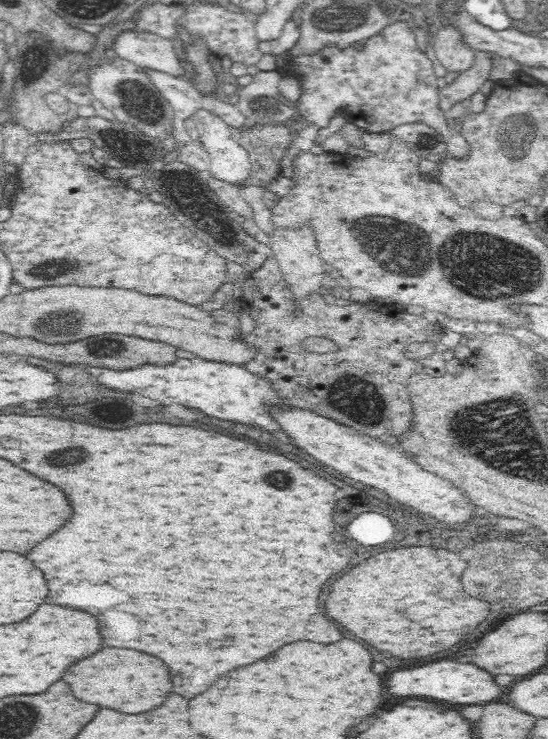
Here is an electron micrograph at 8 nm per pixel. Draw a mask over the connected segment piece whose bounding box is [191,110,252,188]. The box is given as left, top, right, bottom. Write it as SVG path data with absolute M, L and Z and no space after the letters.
M198 110L191 120L198 131L199 142L212 160L208 167L209 176L234 188L244 187L252 166L246 150L230 137L231 126L206 110Z

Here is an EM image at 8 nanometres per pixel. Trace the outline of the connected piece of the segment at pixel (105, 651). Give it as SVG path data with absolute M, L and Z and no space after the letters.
M100 648L98 652L70 664L60 678L70 686L74 698L126 714L136 714L158 706L170 690L168 670L158 658L120 648Z

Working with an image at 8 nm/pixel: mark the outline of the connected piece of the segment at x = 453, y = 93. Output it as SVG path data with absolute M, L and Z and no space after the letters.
M475 51L472 66L462 71L452 84L447 84L445 88L439 89L439 106L443 112L448 112L458 102L470 99L472 95L481 90L484 82L489 80L492 60L495 58L496 54L493 52Z

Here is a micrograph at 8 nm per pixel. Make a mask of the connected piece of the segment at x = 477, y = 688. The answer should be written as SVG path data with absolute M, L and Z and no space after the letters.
M440 660L440 662L430 662L424 666L394 670L386 676L384 684L386 684L386 694L394 698L432 698L432 700L452 702L452 704L483 705L487 702L502 700L504 695L504 688L492 680L494 678L490 674L470 664Z

